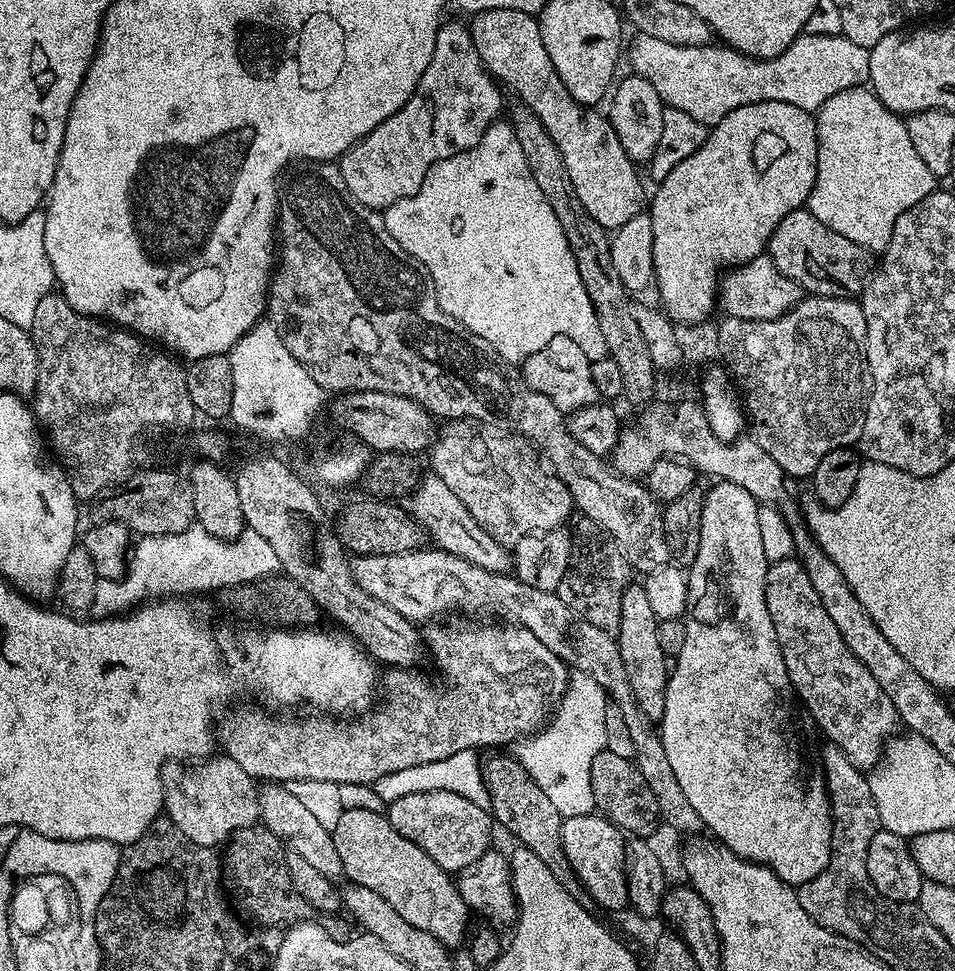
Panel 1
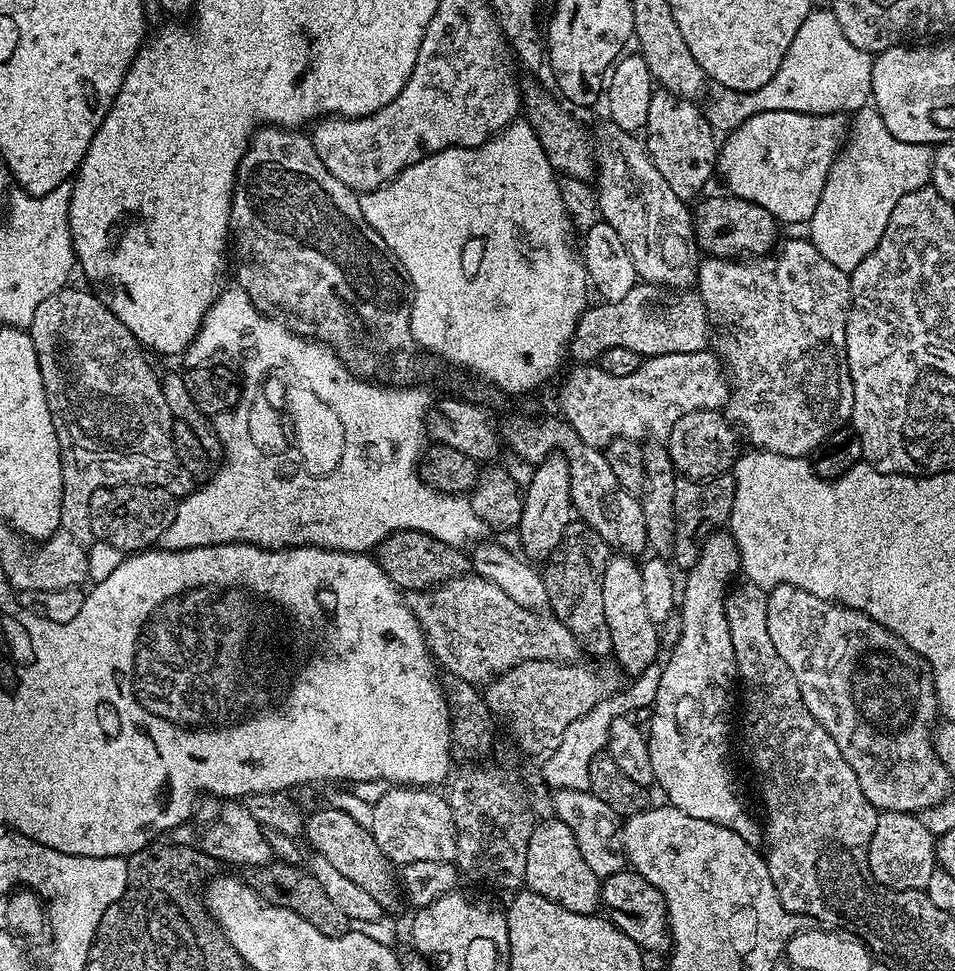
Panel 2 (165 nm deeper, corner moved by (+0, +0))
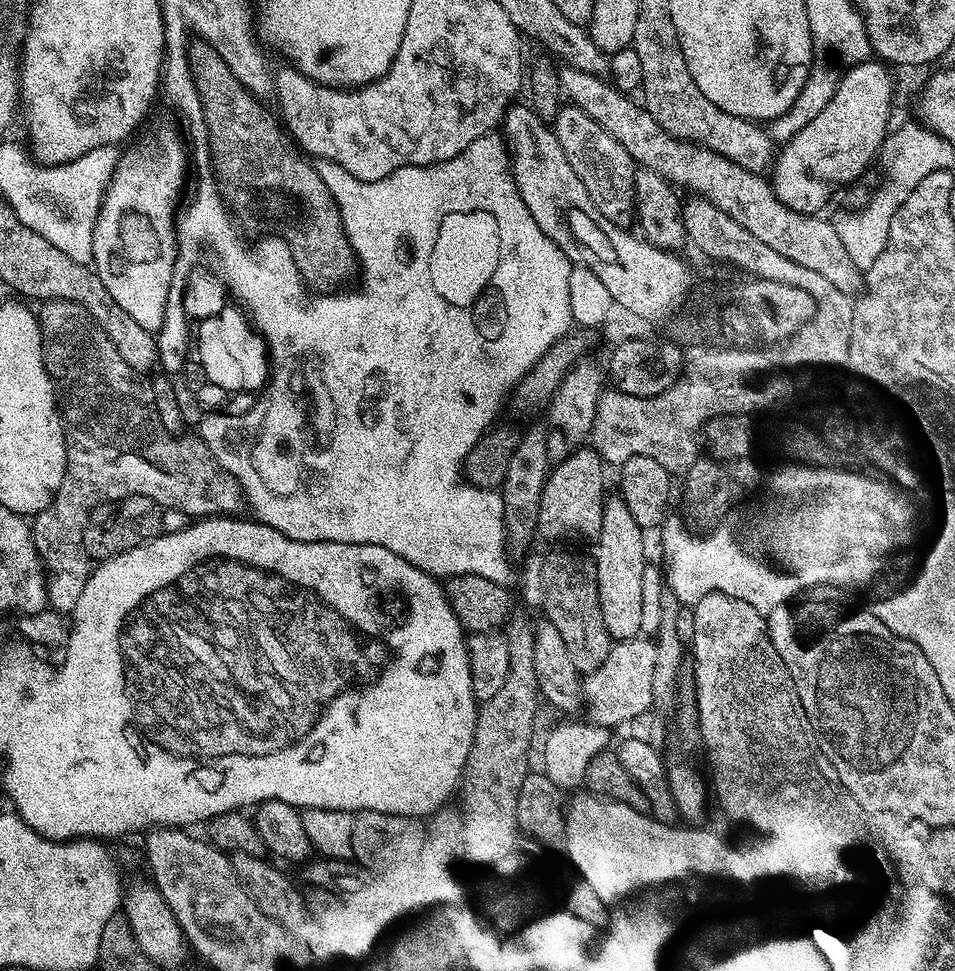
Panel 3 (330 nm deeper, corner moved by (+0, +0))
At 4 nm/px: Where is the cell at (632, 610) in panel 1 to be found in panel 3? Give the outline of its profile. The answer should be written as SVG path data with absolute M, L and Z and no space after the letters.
M612 494L604 501L602 510L602 528L600 535L594 540L596 553L596 573L598 574L598 606L602 606L602 622L606 622L606 630L613 641L629 640L642 633L642 574L646 557L644 557L645 529L634 522L634 514L630 514L630 506L619 494Z

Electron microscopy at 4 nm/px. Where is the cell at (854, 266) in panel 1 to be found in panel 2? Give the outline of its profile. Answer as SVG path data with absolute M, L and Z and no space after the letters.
M731 194L724 196L705 195L700 205L694 208L694 236L701 249L709 248L707 251L713 256L725 258L755 258L771 253L777 247L776 224L777 217L771 216L766 209L749 200L743 200Z

